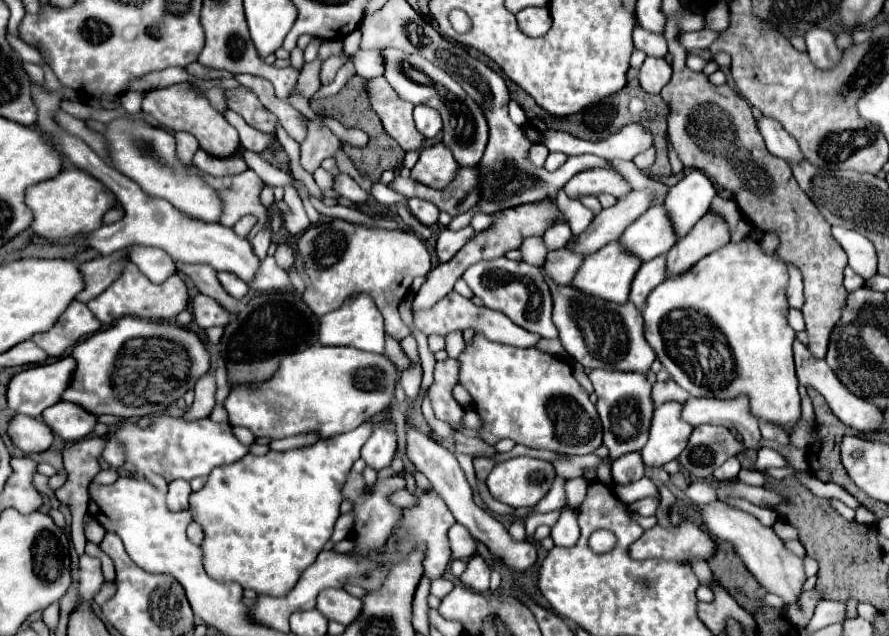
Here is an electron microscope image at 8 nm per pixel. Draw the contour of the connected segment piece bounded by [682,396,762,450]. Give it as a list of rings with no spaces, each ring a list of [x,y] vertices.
[[[746,396],[730,400],[690,398],[684,406],[682,418],[692,426],[720,424],[726,428],[736,428],[736,432],[742,436],[742,442],[748,448],[758,450],[762,436],[758,430],[758,418],[750,412],[750,402]]]

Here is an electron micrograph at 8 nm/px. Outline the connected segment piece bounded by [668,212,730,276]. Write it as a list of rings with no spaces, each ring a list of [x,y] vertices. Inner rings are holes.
[[[706,212],[668,252],[668,276],[682,274],[682,270],[688,270],[688,266],[694,266],[700,258],[728,244],[728,240],[730,228],[726,220],[714,212]]]

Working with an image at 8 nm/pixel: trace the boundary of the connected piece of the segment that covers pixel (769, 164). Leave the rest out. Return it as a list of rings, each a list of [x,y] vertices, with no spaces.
[[[670,16],[664,36],[674,58],[674,74],[660,94],[670,106],[668,136],[672,146],[678,152],[684,168],[702,170],[716,184],[734,192],[740,212],[750,224],[780,236],[782,244],[776,254],[786,264],[796,266],[804,276],[806,304],[802,314],[806,322],[808,350],[814,358],[824,358],[832,326],[836,324],[836,318],[840,318],[840,306],[844,306],[844,298],[848,294],[842,288],[842,272],[848,266],[848,256],[832,238],[826,218],[796,184],[788,162],[772,156],[766,150],[748,102],[732,86],[714,86],[706,74],[692,72],[686,66],[688,50],[678,42],[680,32],[678,20]]]

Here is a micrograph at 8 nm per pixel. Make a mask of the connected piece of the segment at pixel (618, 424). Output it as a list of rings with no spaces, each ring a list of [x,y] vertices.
[[[592,370],[590,380],[594,392],[598,394],[598,414],[604,426],[604,444],[610,450],[610,458],[620,458],[628,452],[640,452],[648,442],[648,432],[654,414],[652,384],[640,372],[620,372],[620,370]]]

